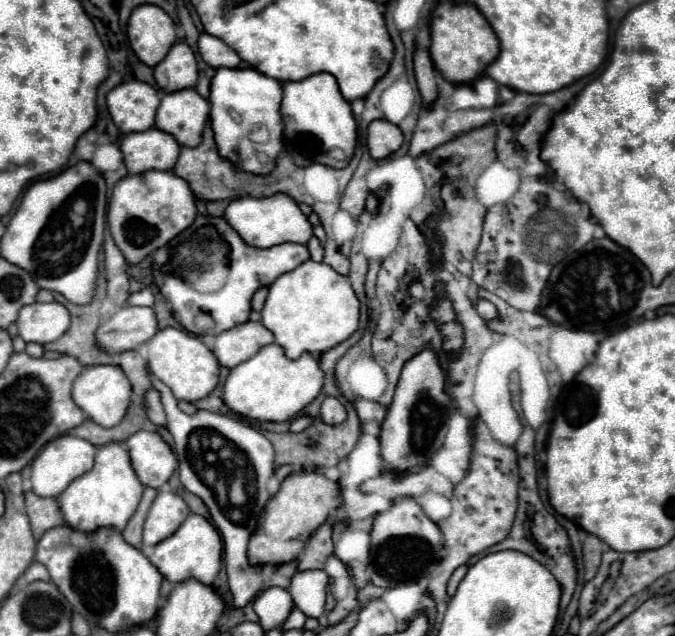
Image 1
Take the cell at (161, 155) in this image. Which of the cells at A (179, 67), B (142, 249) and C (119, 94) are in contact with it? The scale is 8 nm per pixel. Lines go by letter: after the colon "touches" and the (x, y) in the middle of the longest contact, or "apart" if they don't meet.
A: apart
B: touches (149, 169)
C: touches (137, 131)

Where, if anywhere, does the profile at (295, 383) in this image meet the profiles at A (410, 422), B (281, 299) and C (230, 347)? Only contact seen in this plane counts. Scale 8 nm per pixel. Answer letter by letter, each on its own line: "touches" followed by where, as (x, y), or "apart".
A: apart
B: touches (296, 358)
C: touches (252, 355)

